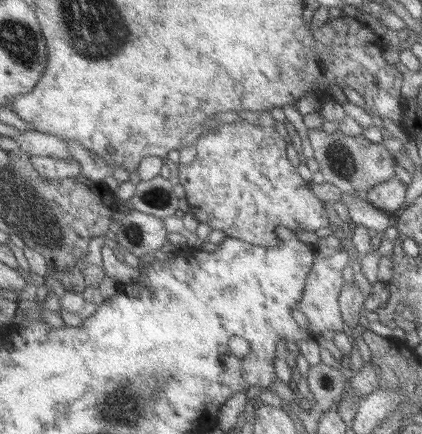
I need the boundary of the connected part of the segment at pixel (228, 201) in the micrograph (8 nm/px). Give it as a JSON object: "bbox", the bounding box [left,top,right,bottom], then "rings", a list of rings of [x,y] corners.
{"bbox":[178,120,330,247],"rings":[[[246,120],[223,124],[214,131],[204,133],[195,146],[195,159],[187,165],[179,164],[178,175],[190,212],[198,222],[207,224],[212,230],[220,230],[228,237],[265,247],[274,247],[278,226],[314,233],[330,224],[324,202],[312,192],[310,182],[300,177],[296,166],[290,164],[286,151],[291,147],[275,128],[254,126]]]}

